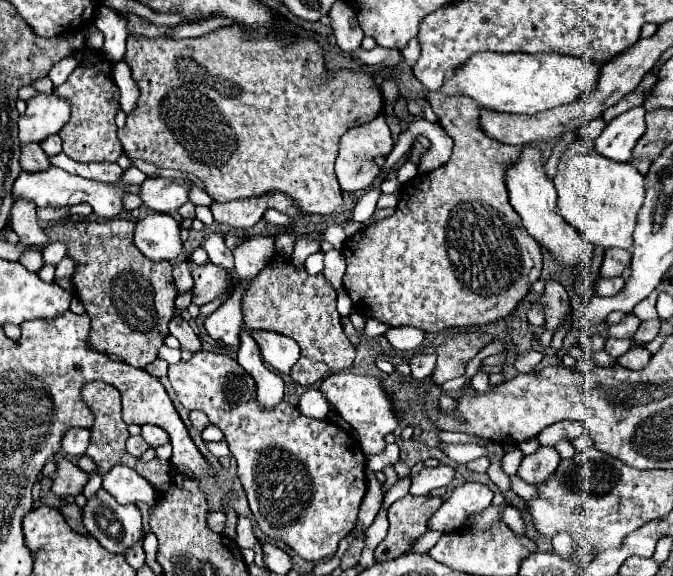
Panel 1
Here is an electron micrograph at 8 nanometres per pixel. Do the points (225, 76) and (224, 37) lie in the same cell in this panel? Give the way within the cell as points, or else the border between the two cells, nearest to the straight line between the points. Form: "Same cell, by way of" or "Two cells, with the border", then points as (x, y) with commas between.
Same cell, by way of (226, 57)

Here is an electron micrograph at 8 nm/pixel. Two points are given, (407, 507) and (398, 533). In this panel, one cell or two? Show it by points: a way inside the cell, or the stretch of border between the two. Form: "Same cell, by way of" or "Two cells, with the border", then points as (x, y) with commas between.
Same cell, by way of (402, 526)

